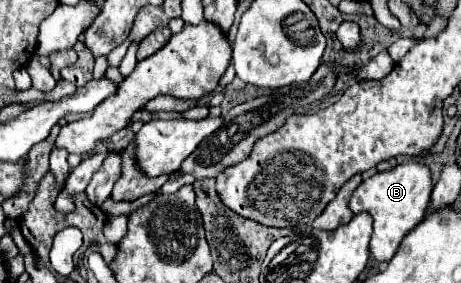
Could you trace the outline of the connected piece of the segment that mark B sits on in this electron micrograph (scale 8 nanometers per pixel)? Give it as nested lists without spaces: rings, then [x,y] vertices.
[[[414,160],[400,164],[394,170],[378,172],[356,188],[356,192],[350,198],[352,214],[368,212],[374,220],[374,232],[370,238],[372,260],[388,262],[396,254],[402,242],[402,236],[408,234],[416,226],[416,222],[420,222],[426,216],[426,210],[430,204],[430,192],[432,192],[430,170],[424,164]]]

